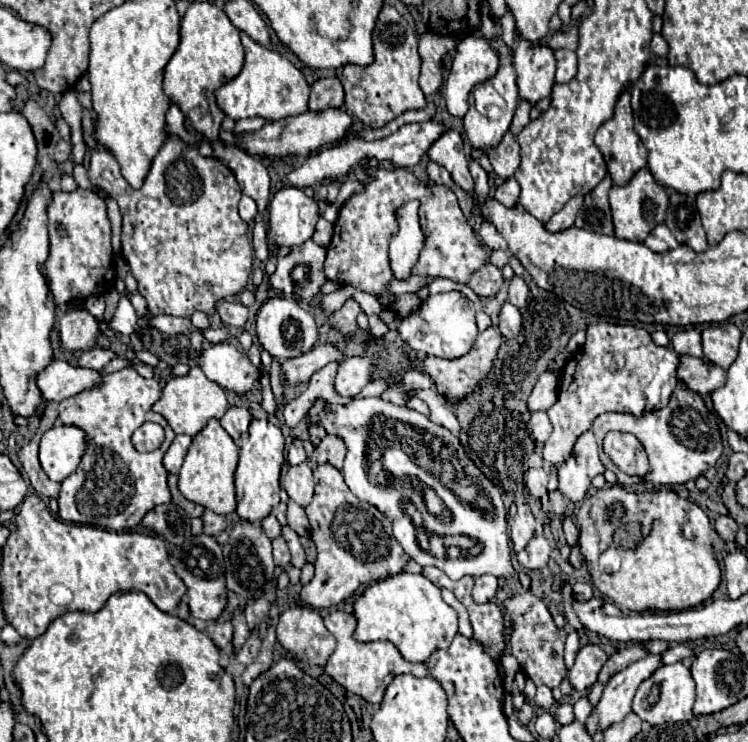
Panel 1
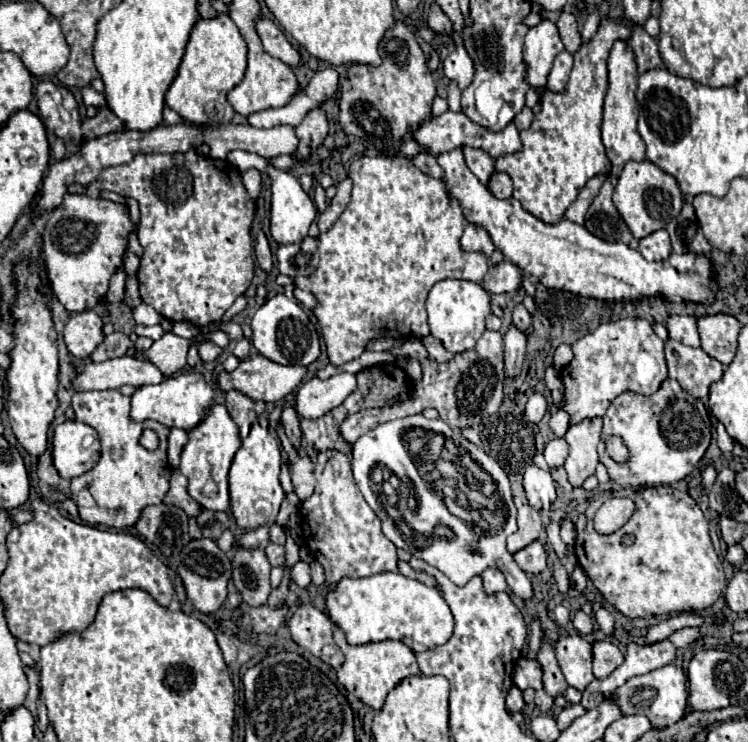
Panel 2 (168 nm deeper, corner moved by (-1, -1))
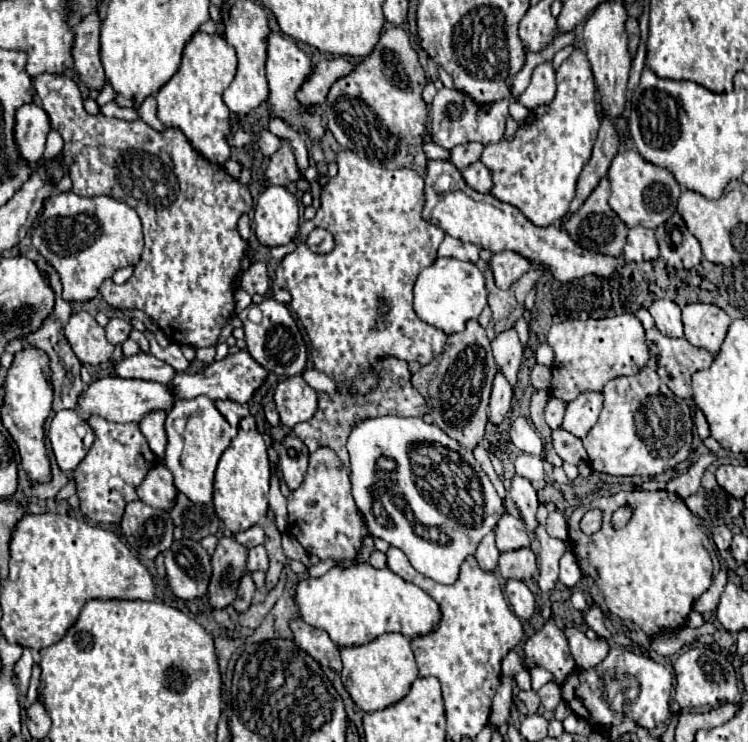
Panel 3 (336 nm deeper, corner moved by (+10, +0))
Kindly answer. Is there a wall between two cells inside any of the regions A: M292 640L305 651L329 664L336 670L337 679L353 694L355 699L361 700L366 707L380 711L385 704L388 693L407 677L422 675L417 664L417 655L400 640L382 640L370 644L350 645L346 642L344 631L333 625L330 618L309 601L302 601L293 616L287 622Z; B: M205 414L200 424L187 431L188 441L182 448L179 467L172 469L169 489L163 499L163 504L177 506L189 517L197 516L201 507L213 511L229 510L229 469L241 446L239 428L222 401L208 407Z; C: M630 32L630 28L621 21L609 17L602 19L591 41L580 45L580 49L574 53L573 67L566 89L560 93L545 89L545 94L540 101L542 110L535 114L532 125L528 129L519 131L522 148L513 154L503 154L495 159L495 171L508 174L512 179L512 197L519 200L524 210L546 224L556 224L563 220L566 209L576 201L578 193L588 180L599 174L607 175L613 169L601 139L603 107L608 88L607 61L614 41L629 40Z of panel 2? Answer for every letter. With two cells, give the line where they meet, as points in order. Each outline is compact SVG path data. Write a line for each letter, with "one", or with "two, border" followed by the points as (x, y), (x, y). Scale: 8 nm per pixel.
A: two, border (333, 625), (333, 641), (340, 649), (344, 659), (335, 669)
B: two, border (179, 467), (179, 471), (186, 479), (186, 491), (201, 506)
C: one

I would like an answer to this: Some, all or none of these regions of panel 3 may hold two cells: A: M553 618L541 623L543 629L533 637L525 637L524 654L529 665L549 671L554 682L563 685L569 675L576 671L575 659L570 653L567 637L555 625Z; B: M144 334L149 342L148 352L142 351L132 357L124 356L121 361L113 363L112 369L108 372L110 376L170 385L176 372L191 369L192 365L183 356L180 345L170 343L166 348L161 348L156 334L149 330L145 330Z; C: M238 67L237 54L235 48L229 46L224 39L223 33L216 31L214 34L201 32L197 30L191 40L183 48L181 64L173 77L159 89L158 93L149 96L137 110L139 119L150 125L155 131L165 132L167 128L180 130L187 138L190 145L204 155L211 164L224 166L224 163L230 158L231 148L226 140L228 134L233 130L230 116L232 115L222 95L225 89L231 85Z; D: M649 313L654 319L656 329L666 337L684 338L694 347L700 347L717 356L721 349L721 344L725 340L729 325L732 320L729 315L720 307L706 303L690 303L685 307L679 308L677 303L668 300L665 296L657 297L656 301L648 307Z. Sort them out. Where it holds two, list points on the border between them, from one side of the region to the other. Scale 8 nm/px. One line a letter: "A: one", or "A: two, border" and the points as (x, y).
A: one
B: two, border (148, 352), (169, 364), (176, 371)
C: two, border (154, 95), (156, 116), (168, 127)
D: two, border (682, 308), (681, 322), (684, 337)

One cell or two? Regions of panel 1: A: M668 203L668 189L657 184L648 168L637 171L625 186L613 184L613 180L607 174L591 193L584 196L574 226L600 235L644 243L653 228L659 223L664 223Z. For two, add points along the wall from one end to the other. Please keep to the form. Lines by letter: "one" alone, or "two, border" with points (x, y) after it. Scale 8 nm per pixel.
A: two, border (614, 184), (607, 193), (614, 235)

